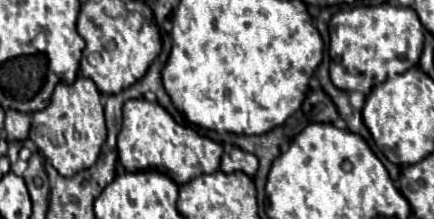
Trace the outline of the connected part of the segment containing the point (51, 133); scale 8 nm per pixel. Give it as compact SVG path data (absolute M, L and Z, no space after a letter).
M77 74L73 84L59 82L49 104L33 114L29 138L35 142L41 154L51 160L53 168L61 176L73 176L79 170L93 166L107 138L101 92L97 90L95 82L81 74Z

